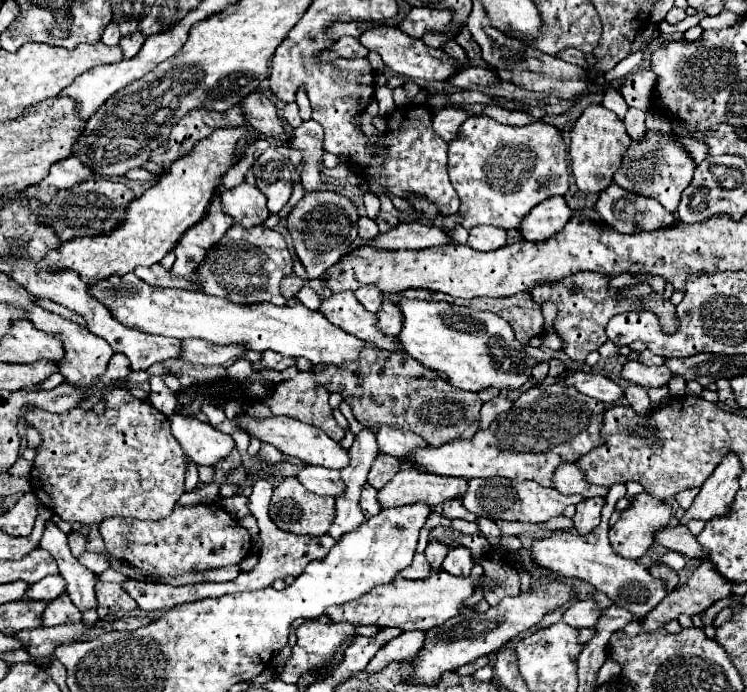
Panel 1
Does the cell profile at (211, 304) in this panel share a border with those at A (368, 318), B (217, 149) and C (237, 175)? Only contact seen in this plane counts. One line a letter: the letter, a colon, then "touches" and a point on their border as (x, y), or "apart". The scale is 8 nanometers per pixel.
A: touches (342, 328)
B: touches (110, 277)
C: apart

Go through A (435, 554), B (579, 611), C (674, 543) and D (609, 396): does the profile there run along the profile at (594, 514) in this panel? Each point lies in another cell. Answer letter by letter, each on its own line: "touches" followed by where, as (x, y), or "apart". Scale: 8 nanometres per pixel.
A: apart
B: apart
C: apart
D: apart

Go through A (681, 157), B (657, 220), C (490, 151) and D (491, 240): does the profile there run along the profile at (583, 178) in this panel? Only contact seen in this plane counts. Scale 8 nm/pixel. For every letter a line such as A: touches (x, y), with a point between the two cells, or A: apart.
A: touches (621, 162)
B: touches (606, 187)
C: touches (569, 161)
D: apart

